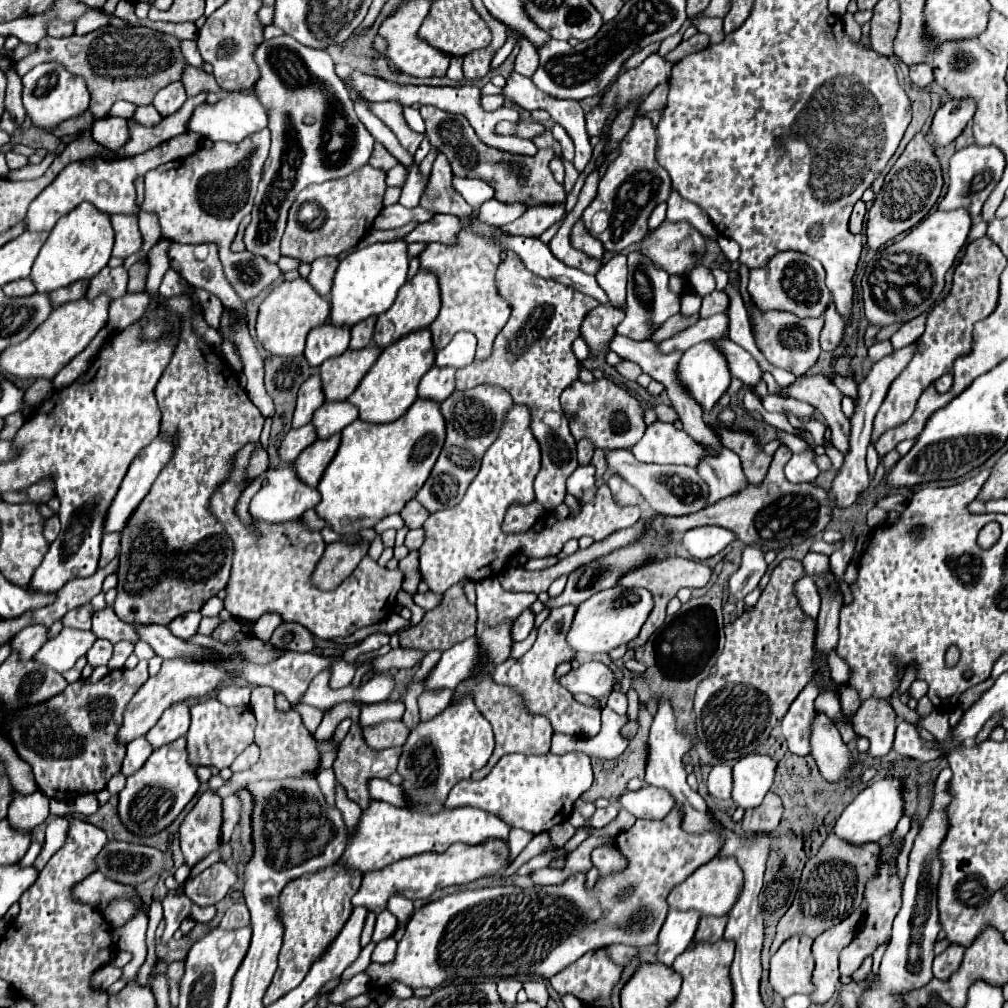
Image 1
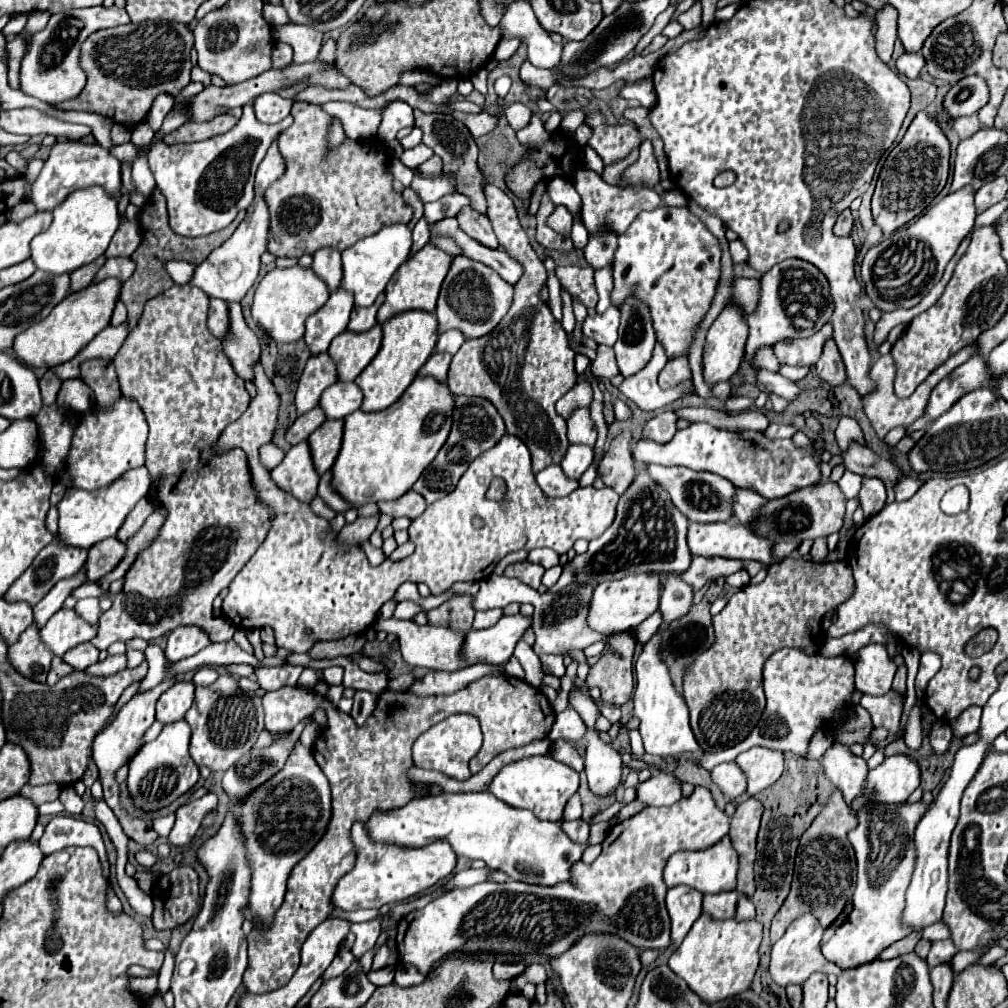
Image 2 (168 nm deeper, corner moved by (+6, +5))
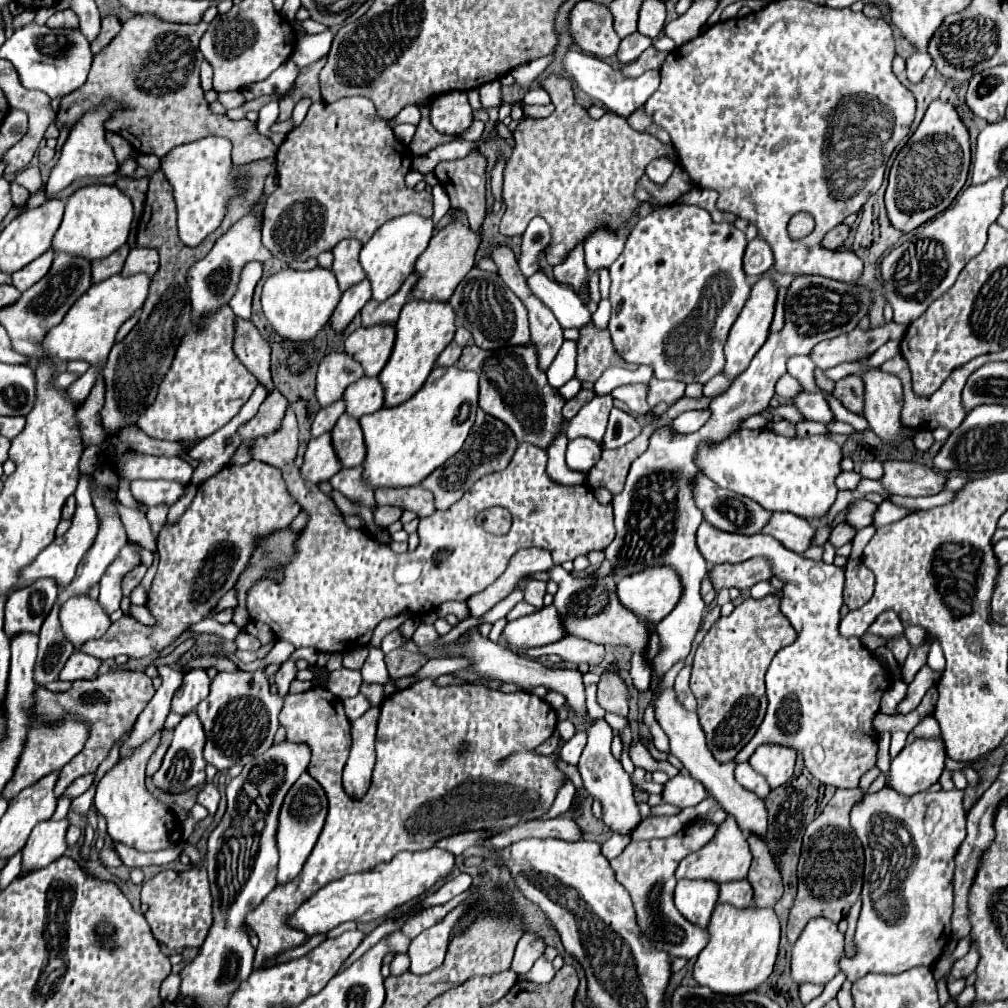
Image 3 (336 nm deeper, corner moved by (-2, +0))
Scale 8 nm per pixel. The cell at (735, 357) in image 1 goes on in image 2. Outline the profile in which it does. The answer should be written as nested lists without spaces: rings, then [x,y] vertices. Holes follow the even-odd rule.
[[[759,369],[757,371],[757,379],[775,395],[787,399],[787,401],[795,401],[801,393],[801,389],[797,387],[797,383],[789,381],[787,377],[779,375],[779,373],[771,373],[771,371],[765,371],[765,369]]]

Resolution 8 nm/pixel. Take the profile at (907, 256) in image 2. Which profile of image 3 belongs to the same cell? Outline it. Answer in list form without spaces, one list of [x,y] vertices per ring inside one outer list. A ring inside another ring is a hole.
[[[995,178],[979,186],[969,186],[951,202],[947,210],[921,224],[915,232],[905,234],[903,242],[881,260],[881,282],[885,286],[885,298],[895,312],[895,322],[911,324],[917,320],[933,300],[955,284],[963,266],[983,250],[987,242],[987,228],[1003,210],[1001,196],[1005,186],[1007,178]]]

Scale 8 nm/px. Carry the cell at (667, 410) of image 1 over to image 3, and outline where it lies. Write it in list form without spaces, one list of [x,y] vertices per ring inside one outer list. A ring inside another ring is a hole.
[[[769,420],[765,428],[771,430],[771,432],[777,432],[777,434],[783,434],[783,436],[795,436],[795,426],[791,422],[787,422],[787,420],[779,420],[779,422]]]

